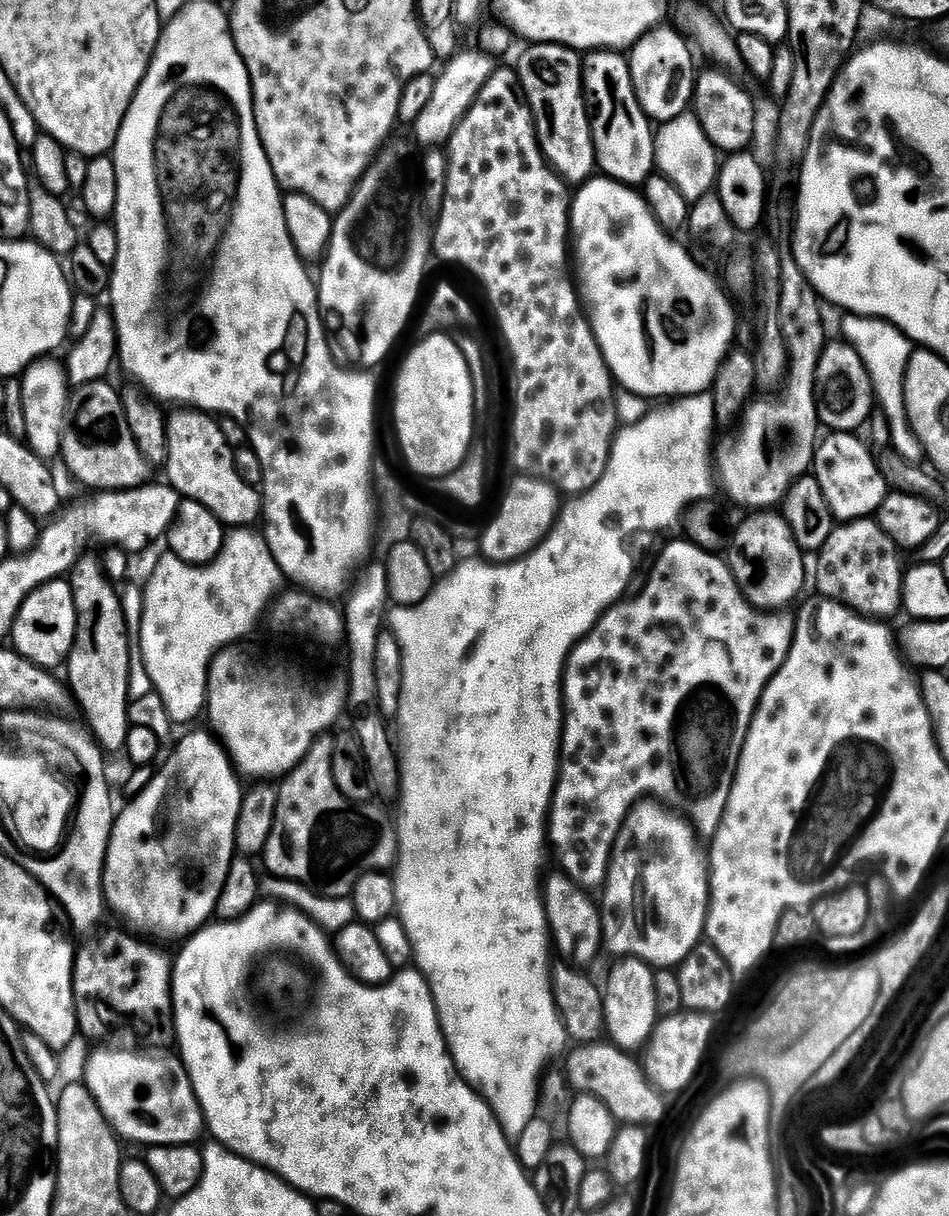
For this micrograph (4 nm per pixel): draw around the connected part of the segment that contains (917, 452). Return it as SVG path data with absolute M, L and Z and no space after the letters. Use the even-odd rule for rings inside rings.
M848 314L843 318L845 319L843 339L855 350L858 358L862 358L862 362L870 374L875 403L878 405L879 411L881 408L885 418L888 419L888 432L892 435L891 451L897 452L906 462L923 465L926 460L924 447L912 433L912 427L908 425L908 417L904 415L902 399L904 372L908 368L908 360L914 351L912 341L909 340L906 333L895 328L889 320L855 314Z

